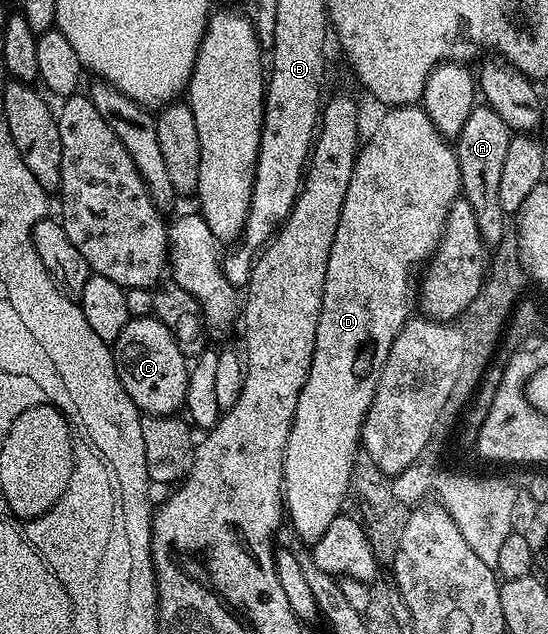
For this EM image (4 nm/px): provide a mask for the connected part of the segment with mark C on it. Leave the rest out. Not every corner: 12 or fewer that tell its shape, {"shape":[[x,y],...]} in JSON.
{"shape":[[153,315],[111,342],[141,414],[183,406],[190,365]]}

